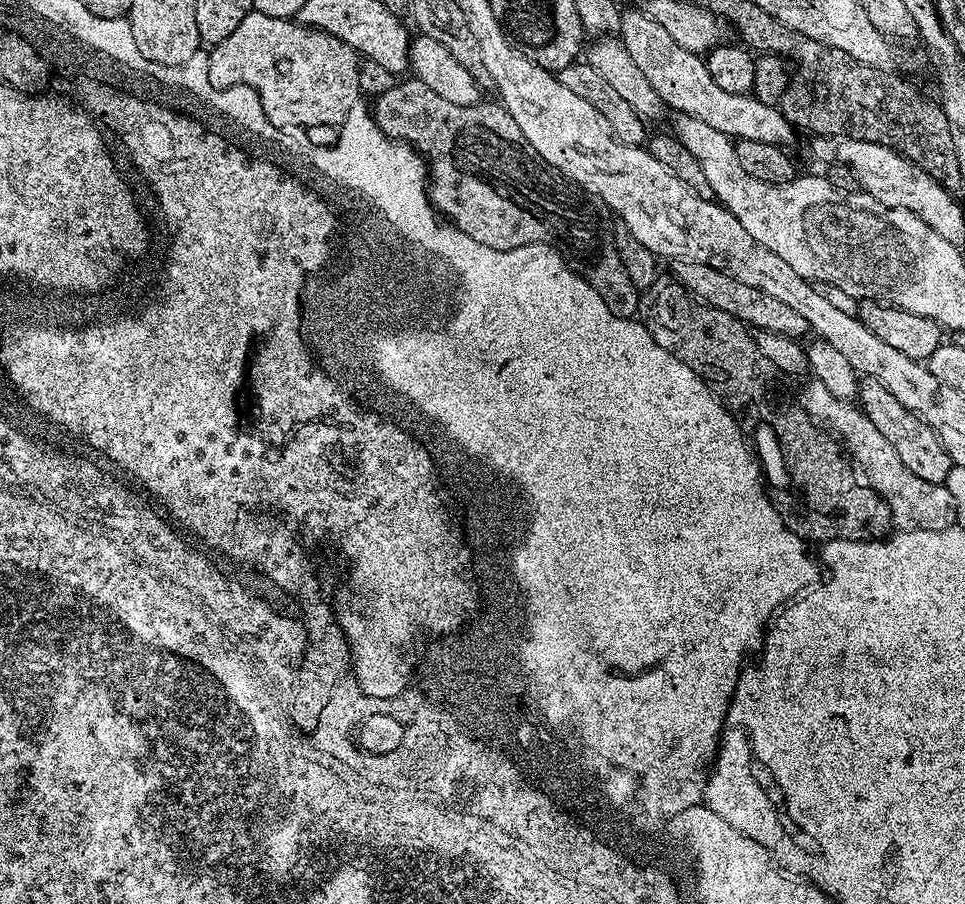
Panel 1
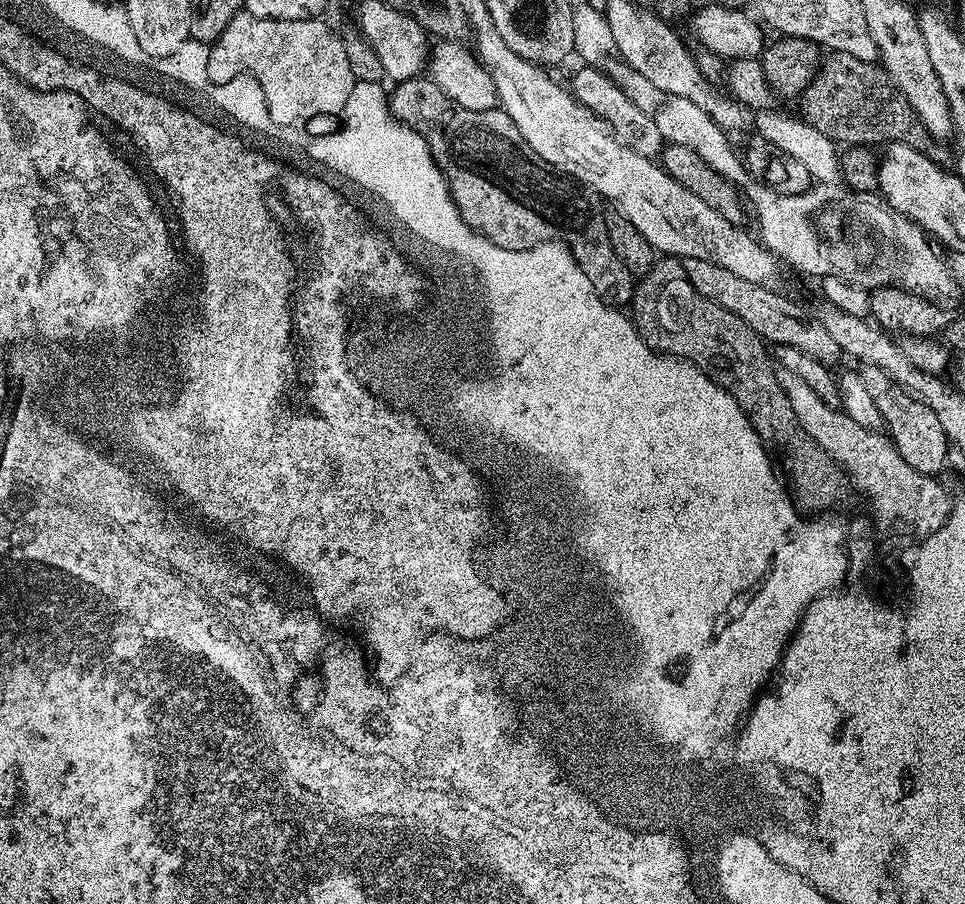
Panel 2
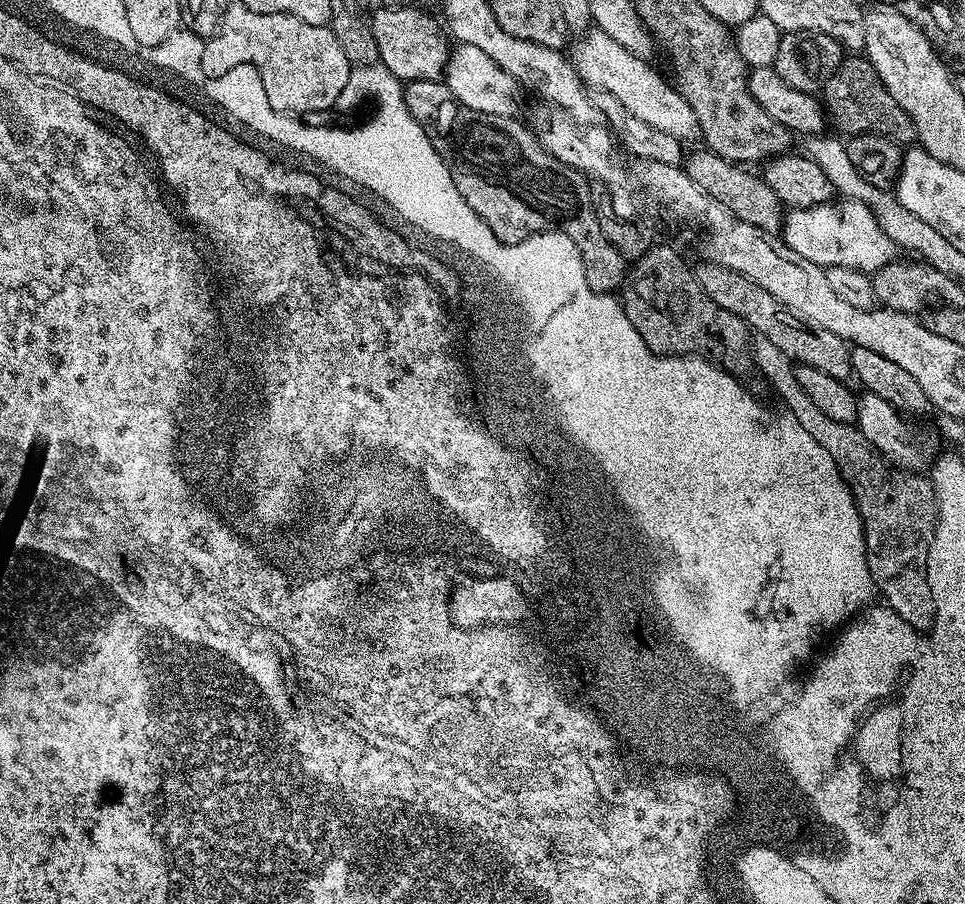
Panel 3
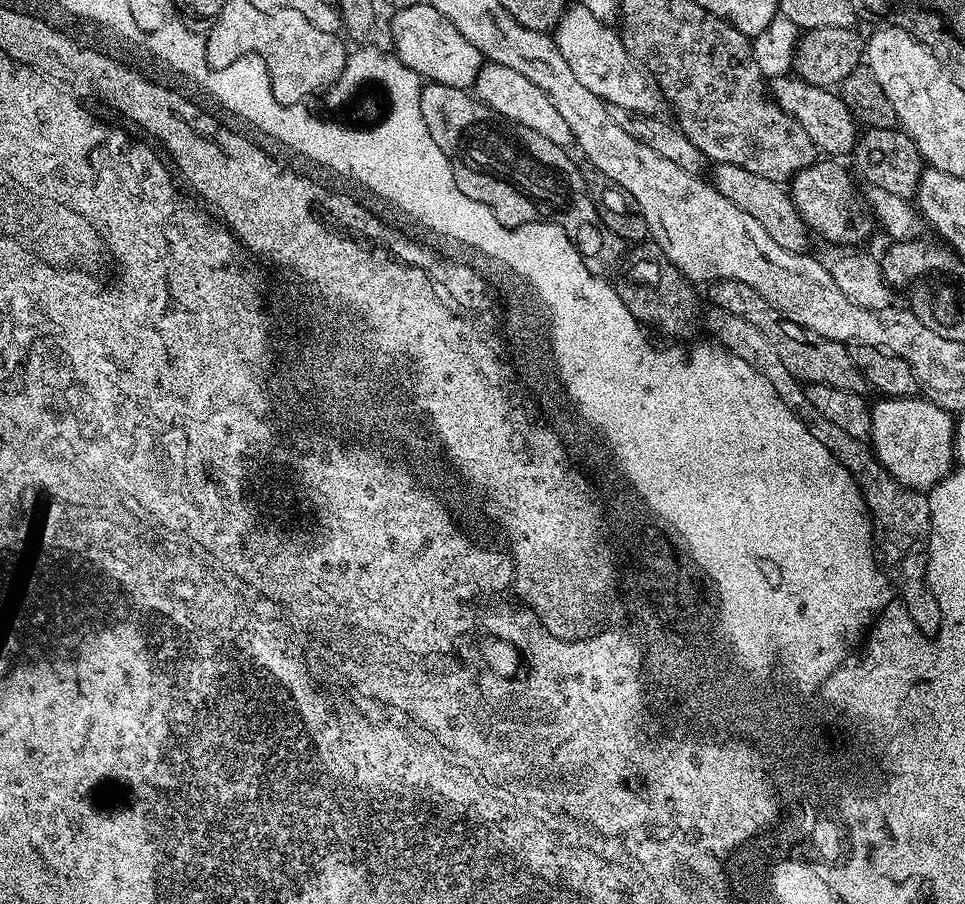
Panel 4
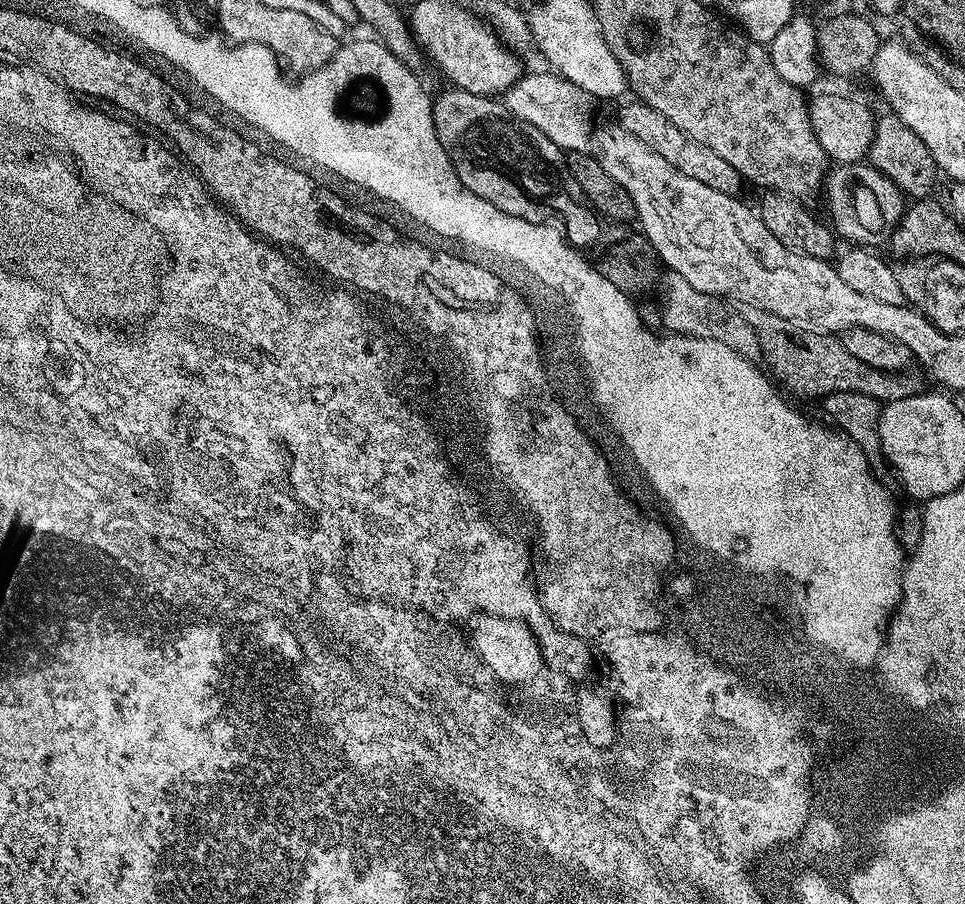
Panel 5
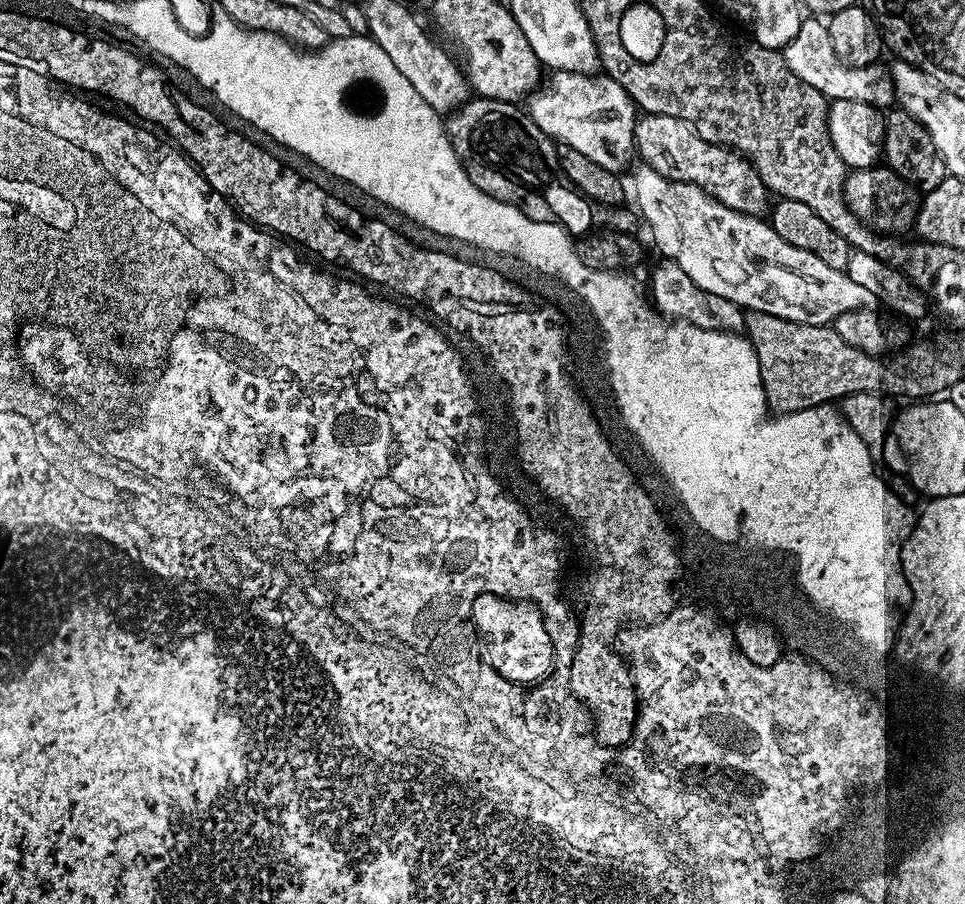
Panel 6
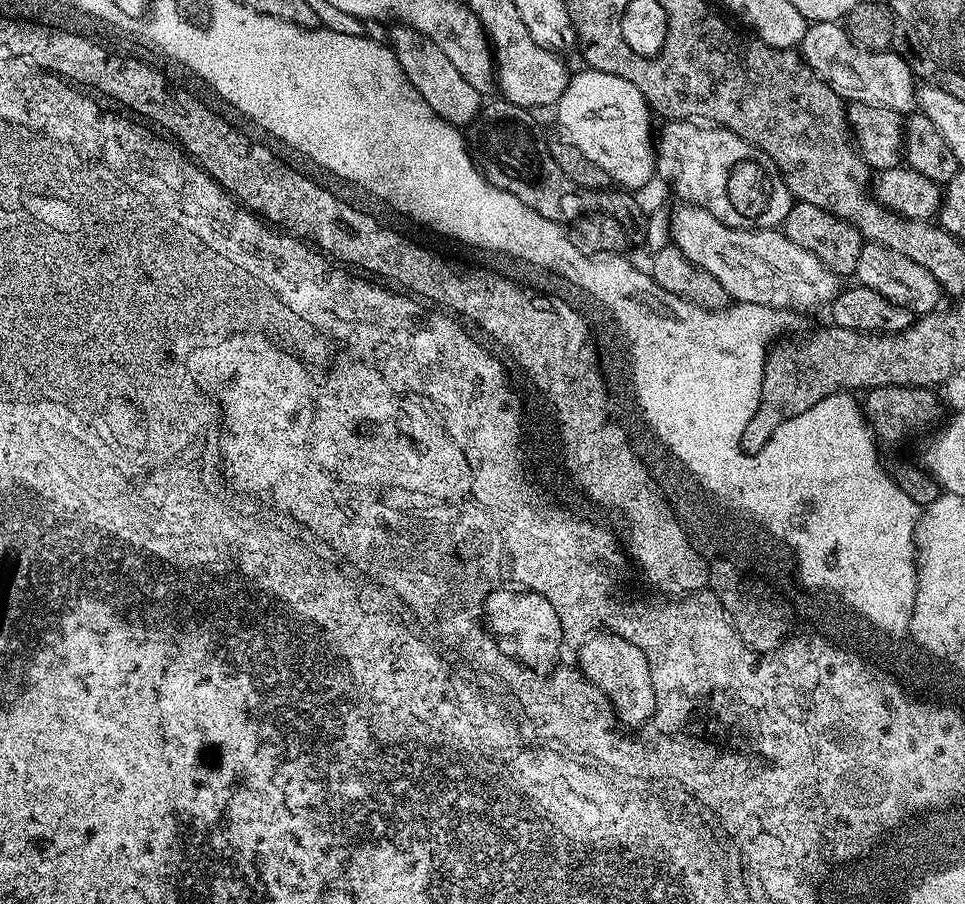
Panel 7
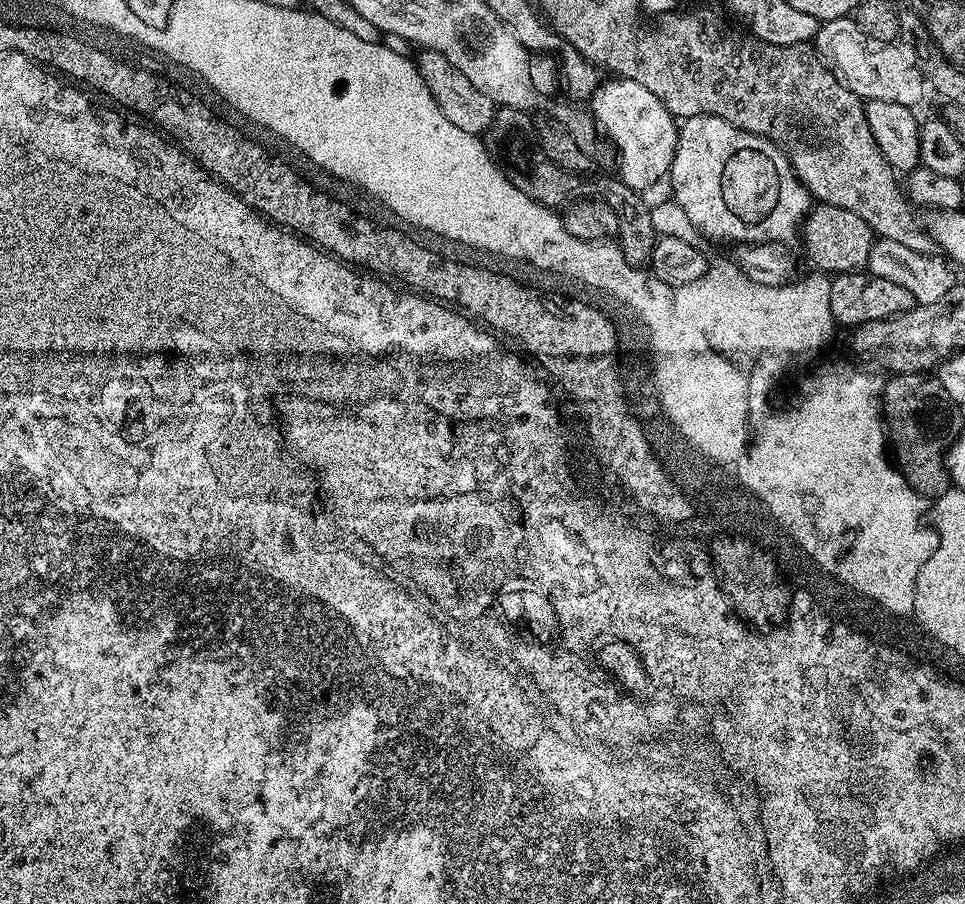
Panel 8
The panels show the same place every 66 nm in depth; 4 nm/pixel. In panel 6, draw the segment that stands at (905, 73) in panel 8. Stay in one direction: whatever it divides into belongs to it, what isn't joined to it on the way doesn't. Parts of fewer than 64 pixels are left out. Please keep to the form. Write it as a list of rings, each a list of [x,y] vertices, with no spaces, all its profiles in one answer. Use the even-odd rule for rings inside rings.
[[[801,19],[798,34],[790,38],[788,45],[782,49],[782,55],[790,72],[798,74],[798,78],[802,78],[806,86],[814,86],[814,90],[828,97],[829,101],[857,100],[872,104],[881,110],[891,109],[897,103],[889,69],[884,66],[880,68],[879,63],[853,66],[841,60],[828,33],[827,23],[823,19]]]

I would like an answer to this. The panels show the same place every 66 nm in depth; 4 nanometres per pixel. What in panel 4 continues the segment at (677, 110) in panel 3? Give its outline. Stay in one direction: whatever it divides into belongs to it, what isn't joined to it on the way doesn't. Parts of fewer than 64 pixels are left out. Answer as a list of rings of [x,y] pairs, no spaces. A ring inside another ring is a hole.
[[[576,2],[576,5],[565,7],[554,29],[554,39],[558,50],[562,52],[562,58],[569,63],[570,70],[586,86],[586,90],[591,90],[602,98],[609,106],[622,106],[627,112],[633,114],[643,114],[645,116],[655,116],[662,108],[662,97],[660,87],[652,81],[652,77],[647,75],[645,69],[634,59],[632,53],[625,47],[623,37],[605,21],[600,20],[590,13],[590,10],[583,6],[583,3]]]

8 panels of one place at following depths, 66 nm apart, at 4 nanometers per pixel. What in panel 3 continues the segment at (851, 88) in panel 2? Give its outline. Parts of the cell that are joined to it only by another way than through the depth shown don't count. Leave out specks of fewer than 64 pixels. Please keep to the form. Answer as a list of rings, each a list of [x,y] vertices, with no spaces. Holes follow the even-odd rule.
[[[852,54],[845,59],[840,69],[824,85],[822,100],[831,123],[833,120],[847,134],[873,132],[879,136],[889,136],[897,142],[917,139],[914,122],[907,116],[906,110],[890,96],[890,91],[883,85],[874,66],[863,55]]]

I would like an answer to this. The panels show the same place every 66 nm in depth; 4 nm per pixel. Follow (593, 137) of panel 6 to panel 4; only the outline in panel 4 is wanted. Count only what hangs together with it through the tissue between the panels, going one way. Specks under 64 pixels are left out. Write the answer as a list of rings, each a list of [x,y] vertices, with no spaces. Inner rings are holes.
[[[485,63],[476,79],[474,95],[476,99],[493,108],[498,114],[502,114],[522,126],[530,126],[530,130],[538,130],[538,134],[542,134],[542,138],[550,138],[550,142],[561,146],[573,143],[574,137],[570,126],[566,126],[562,114],[558,114],[558,110],[554,108],[554,102],[550,102],[550,98],[546,98],[546,94],[542,90],[538,90],[538,86],[534,86],[534,82],[522,78],[522,74],[518,74],[518,70],[510,70],[501,64]]]

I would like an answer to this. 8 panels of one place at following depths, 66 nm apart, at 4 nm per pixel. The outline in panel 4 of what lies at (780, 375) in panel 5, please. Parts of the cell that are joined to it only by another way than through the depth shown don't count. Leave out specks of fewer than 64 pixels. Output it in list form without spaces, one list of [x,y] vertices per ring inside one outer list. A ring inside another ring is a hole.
[[[717,280],[709,288],[712,289],[709,290],[708,296],[715,307],[726,310],[736,317],[737,321],[750,322],[753,326],[758,326],[758,330],[762,330],[778,358],[782,358],[786,370],[790,370],[796,380],[805,385],[838,386],[842,390],[854,390],[861,394],[869,391],[868,379],[856,369],[851,351],[845,345],[790,322],[773,304],[766,302],[766,298],[758,294],[758,290],[746,286],[746,282]]]

